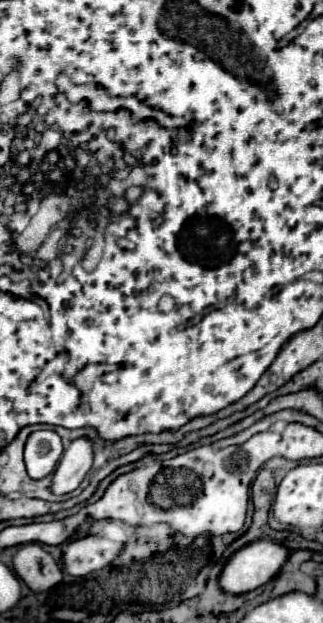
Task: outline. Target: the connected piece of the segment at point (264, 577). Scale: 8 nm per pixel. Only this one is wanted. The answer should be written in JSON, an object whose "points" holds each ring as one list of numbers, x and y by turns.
{"points":[[262,538,262,542,250,542,238,550,220,574,220,586,230,594,244,594,268,584,280,566,286,562,288,550]]}

